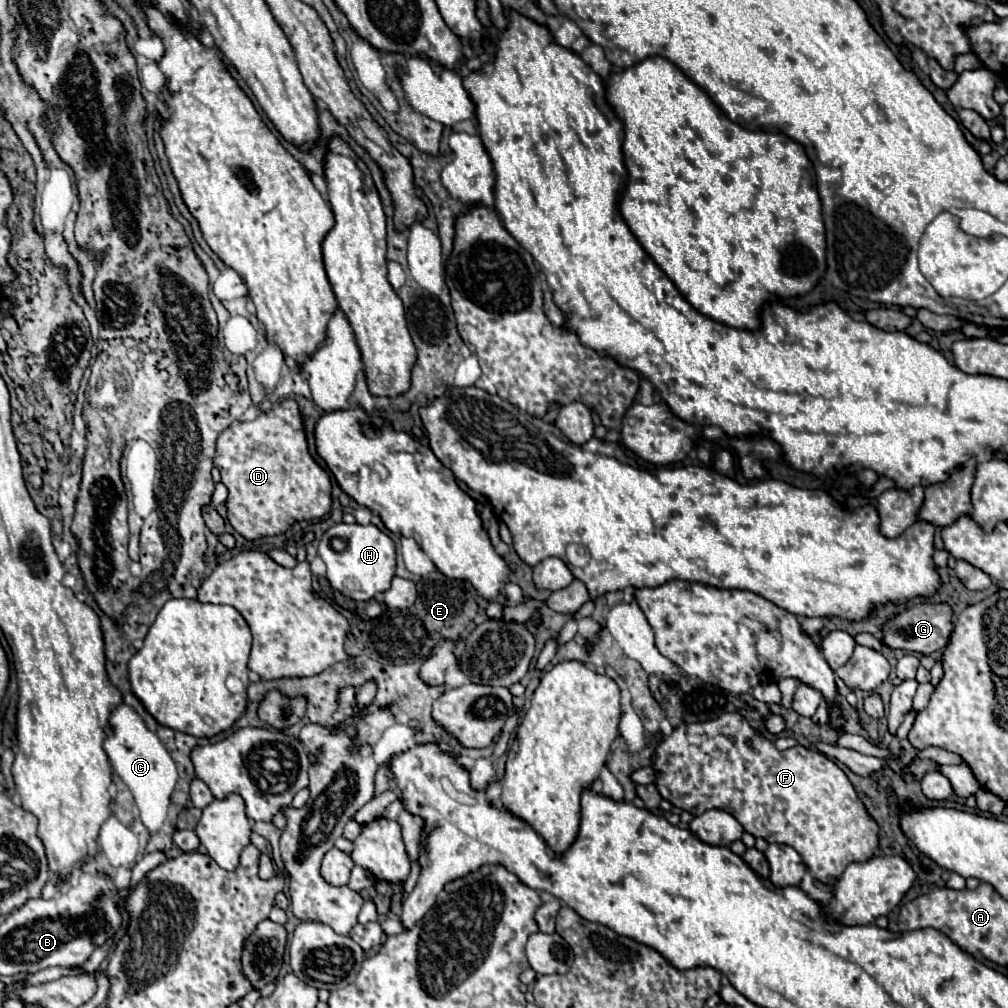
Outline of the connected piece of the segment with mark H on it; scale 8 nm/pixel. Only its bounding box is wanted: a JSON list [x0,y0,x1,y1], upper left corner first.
[318,524,396,600]

